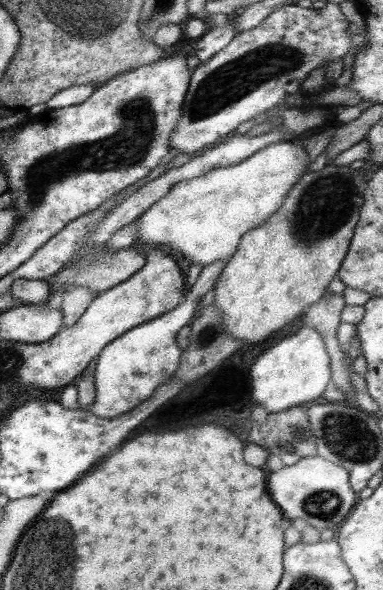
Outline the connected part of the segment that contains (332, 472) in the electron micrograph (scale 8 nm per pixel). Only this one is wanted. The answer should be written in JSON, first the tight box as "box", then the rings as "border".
{"box":[267,455,359,531],"border":[[[317,455],[304,457],[295,465],[285,465],[281,471],[269,473],[267,487],[271,499],[289,519],[299,519],[320,530],[337,531],[341,522],[359,500],[350,484],[349,470]]]}

